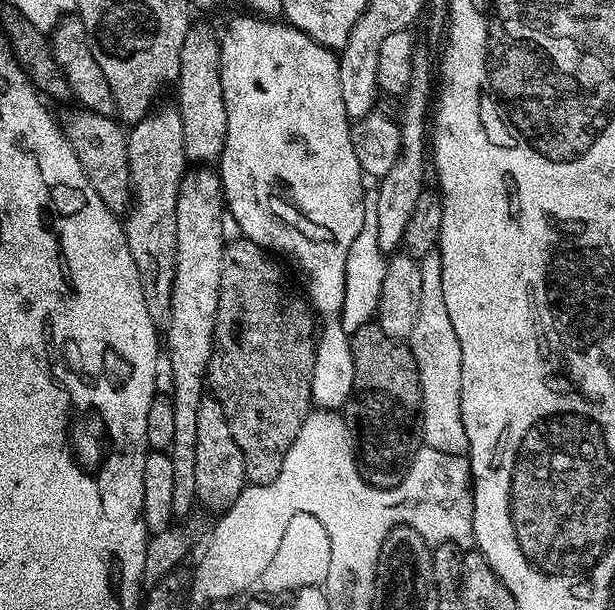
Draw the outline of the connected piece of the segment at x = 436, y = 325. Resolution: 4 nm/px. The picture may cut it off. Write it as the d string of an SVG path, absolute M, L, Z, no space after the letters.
M437 256L420 259L420 263L423 272L423 301L419 304L419 320L415 322L415 328L407 339L407 345L412 350L415 364L419 368L423 407L422 443L447 455L466 455L469 440L462 420L463 352L459 352L459 336L455 336L451 316L447 313L447 303L443 300L443 268L440 257Z

